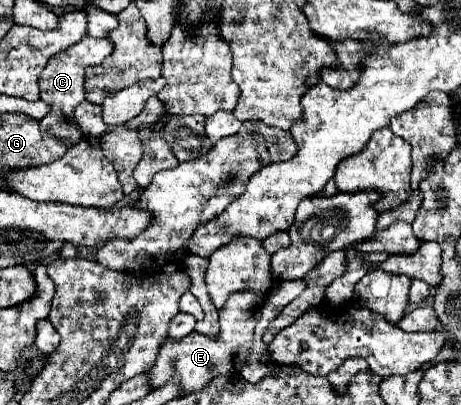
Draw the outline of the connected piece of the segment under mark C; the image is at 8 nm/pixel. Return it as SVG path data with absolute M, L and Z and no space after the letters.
M86 35L82 41L68 47L66 51L54 55L48 61L48 65L40 73L40 83L42 83L42 99L52 105L52 111L40 121L42 131L48 131L48 133L64 139L68 145L82 139L80 127L76 125L76 119L72 113L74 113L74 107L84 99L84 69L90 65L100 65L110 53L112 53L112 41L108 37L92 39L90 35Z

